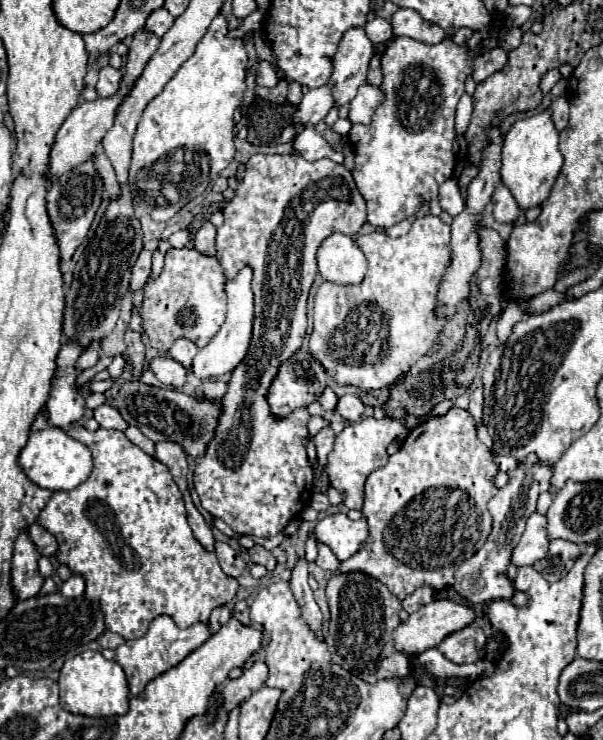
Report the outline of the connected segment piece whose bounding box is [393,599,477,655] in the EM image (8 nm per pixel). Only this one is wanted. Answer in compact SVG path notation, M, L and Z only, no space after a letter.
M439 599L439 601L429 603L427 607L421 607L419 611L411 613L409 621L401 623L395 629L393 639L395 639L395 645L397 645L399 651L403 651L407 655L419 655L425 649L437 647L445 637L449 637L449 635L465 629L467 625L475 623L475 619L477 619L477 613L469 605L455 603L455 601L449 601L449 599Z

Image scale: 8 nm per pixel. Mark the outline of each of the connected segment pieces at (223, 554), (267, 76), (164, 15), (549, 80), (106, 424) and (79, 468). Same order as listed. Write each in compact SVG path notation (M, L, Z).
M217 541L217 543L215 543L215 553L217 553L217 559L219 559L221 569L223 569L229 577L235 577L235 579L237 579L237 577L243 573L243 569L245 569L243 559L241 559L227 543Z
M261 61L261 65L259 65L259 77L257 77L257 83L259 83L259 85L265 85L265 87L269 87L269 89L277 87L277 83L279 83L279 79L277 79L273 67L271 67L267 61Z
M159 9L159 11L153 11L149 17L147 17L147 23L145 23L145 31L147 33L153 33L157 37L163 37L171 25L173 25L173 17L169 15L167 9Z
M551 69L551 71L547 71L547 73L541 77L541 91L543 91L543 95L547 95L547 93L551 91L551 87L553 87L559 79L561 79L559 69Z
M101 405L95 411L95 419L103 429L117 429L117 431L125 431L127 429L127 421L119 415L119 411L111 405Z
M47 427L43 431L35 431L29 435L27 445L19 453L19 465L25 475L43 489L49 491L69 491L85 483L93 471L93 457L87 445L67 435L67 431L59 427Z

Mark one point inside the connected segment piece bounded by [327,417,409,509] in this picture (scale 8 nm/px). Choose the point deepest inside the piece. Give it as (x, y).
(360, 448)

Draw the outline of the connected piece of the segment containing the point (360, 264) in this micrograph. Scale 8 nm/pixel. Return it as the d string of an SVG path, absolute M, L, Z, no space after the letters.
M333 233L317 249L319 273L331 283L361 283L367 271L367 261L357 243L343 233Z

